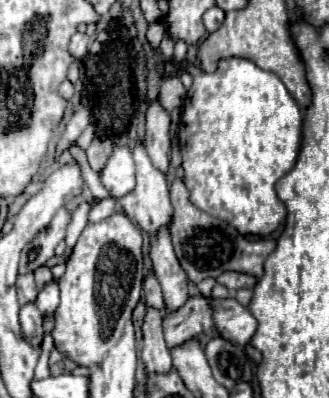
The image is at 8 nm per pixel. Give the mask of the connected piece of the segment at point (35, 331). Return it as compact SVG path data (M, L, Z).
M32 304L20 306L20 326L32 346L40 346L42 342L42 312Z

